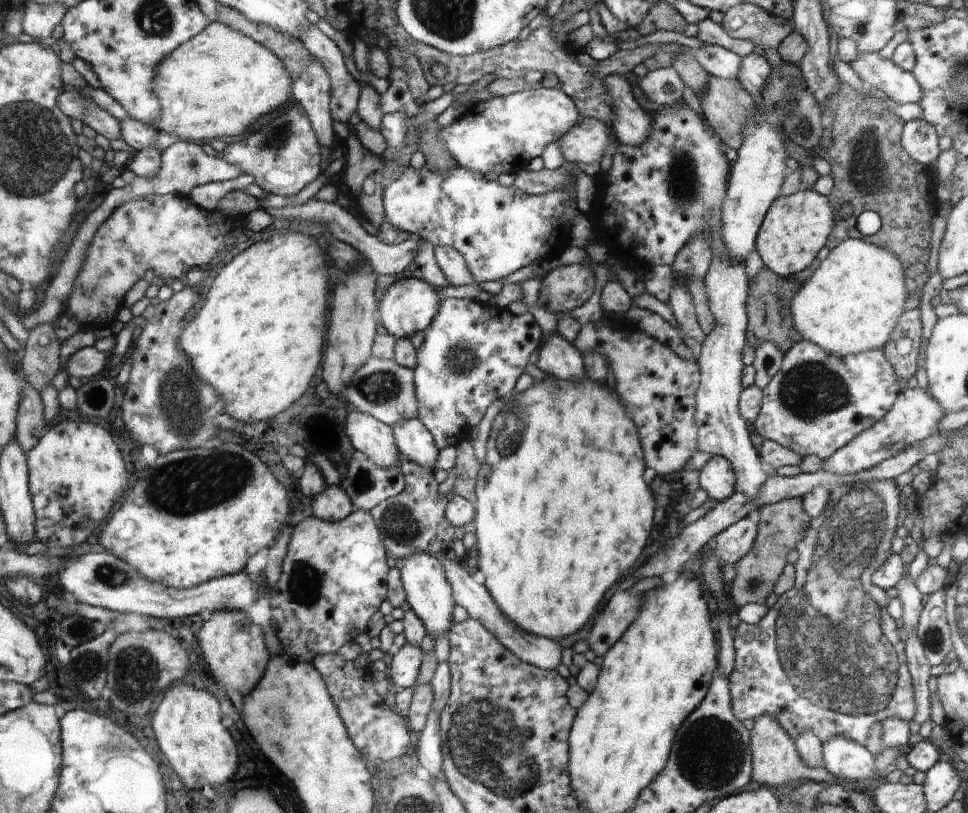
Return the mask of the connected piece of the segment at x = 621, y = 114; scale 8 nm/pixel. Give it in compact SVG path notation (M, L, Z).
M607 75L603 80L611 93L612 104L616 106L612 127L616 128L617 142L632 148L648 144L652 138L652 128L655 127L653 116L639 106L629 81L617 75Z

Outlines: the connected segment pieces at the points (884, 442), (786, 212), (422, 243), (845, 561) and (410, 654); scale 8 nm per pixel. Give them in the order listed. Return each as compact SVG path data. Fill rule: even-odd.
M906 386L904 392L900 392L899 399L894 407L887 413L885 419L874 424L863 434L856 436L847 446L840 448L830 459L824 460L823 470L832 474L854 474L877 466L888 458L897 456L902 450L918 441L928 438L938 432L938 424L946 416L942 406L929 396L928 390L919 386L909 388Z
M811 189L799 191L790 196L779 196L760 228L757 248L765 267L780 277L792 278L818 256L820 248L829 240L835 229L835 210L830 198Z
M419 239L418 254L414 256L414 262L408 266L407 270L410 277L427 281L435 288L452 287L452 284L448 284L444 272L440 270L436 263L432 244L426 242L426 240Z
M872 480L866 492L848 488L838 502L830 502L828 496L824 512L812 519L811 527L795 548L800 556L794 564L794 587L776 600L758 624L752 626L739 620L733 623L735 658L729 681L734 714L739 720L754 721L763 715L774 716L792 739L809 729L820 738L820 743L841 735L864 746L875 722L893 716L913 722L918 708L914 684L904 658L905 642L898 637L895 619L886 611L889 597L871 580L872 574L883 567L890 556L890 540L898 524L898 512L898 486L894 480ZM856 536L880 536L882 542L878 546L870 544L874 538ZM876 546L878 550L872 558L868 548Z
M404 644L392 658L391 666L387 670L388 678L400 688L414 687L423 656L418 645Z

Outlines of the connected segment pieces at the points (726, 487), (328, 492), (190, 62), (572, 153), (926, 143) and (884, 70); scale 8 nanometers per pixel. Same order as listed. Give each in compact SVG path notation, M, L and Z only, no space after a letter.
M712 455L700 470L699 478L700 487L718 503L736 494L734 466L724 456Z
M328 485L313 500L313 516L319 517L321 520L340 521L347 519L350 515L350 508L352 508L351 498L338 485Z
M216 21L196 39L182 44L160 64L159 76L156 76L156 92L163 105L158 129L184 141L204 144L210 140L223 140L226 136L240 136L250 124L254 126L262 114L272 114L272 110L289 106L290 70L266 46L232 26Z
M595 119L579 120L574 128L559 139L566 162L587 166L600 162L608 144L608 130Z
M922 118L905 122L901 133L902 147L922 166L929 167L938 159L941 154L938 141L939 137L931 125Z
M859 52L849 64L865 87L876 86L897 104L922 102L922 88L911 72L898 68L892 60L884 60L879 52Z

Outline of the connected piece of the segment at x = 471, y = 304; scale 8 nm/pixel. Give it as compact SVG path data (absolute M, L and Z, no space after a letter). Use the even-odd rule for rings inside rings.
M446 298L439 315L431 327L424 331L424 341L418 349L418 367L414 370L415 393L419 400L419 422L432 434L440 451L448 446L457 448L472 438L476 424L482 420L486 408L496 400L512 392L516 380L526 368L526 358L541 344L542 330L532 314L510 316L508 309L486 302L466 298Z

